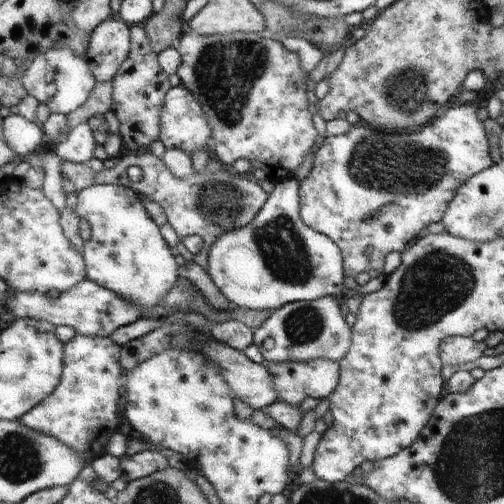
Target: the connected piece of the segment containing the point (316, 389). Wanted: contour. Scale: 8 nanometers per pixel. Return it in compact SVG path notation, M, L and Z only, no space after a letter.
M329 359L287 361L266 368L274 381L278 400L292 407L304 398L329 399L339 385L341 374L338 362Z

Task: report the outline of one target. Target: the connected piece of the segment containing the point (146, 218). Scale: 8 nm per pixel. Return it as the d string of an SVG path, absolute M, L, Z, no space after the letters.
M93 185L79 193L76 210L80 217L90 222L93 229L93 238L86 241L84 253L89 279L148 310L162 305L181 277L181 266L176 263L176 256L172 254L171 246L163 236L162 228L148 213L144 198L126 186Z

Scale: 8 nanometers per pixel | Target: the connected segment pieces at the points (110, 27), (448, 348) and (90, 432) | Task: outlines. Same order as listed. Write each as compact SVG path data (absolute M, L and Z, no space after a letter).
M111 18L94 31L88 58L99 82L115 80L133 50L132 26Z
M444 336L440 342L440 358L444 365L474 362L484 355L485 342L476 342L472 337Z
M79 334L77 338L65 344L65 368L60 386L45 402L28 412L21 422L29 428L58 438L63 444L74 448L86 465L93 465L96 458L110 453L109 447L119 434L124 418L120 414L120 404L125 396L121 380L126 374L122 359L123 346L116 344L112 338Z

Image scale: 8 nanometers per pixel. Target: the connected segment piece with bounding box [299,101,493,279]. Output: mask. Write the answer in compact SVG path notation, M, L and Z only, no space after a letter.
M473 102L462 104L456 108L450 108L443 117L432 120L428 126L424 126L420 132L414 134L388 134L388 132L374 132L372 128L364 123L359 123L351 126L351 130L344 135L328 135L324 138L322 145L314 151L314 166L310 170L307 178L299 182L299 197L301 198L301 212L302 220L315 229L317 232L323 233L325 236L331 238L340 249L343 250L344 269L346 275L355 279L361 272L369 273L370 270L383 271L383 263L386 256L390 252L404 253L412 246L412 242L418 238L420 230L432 222L439 222L443 220L447 208L451 201L455 199L458 191L472 176L492 167L492 158L488 154L488 142L486 142L486 134L482 128L482 122L476 116L476 106Z

